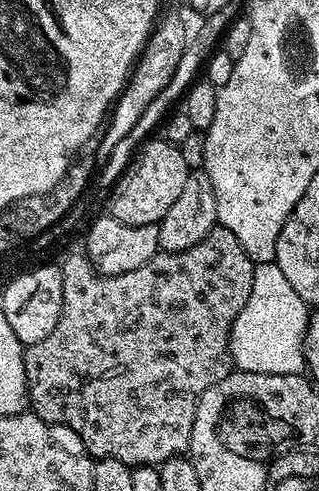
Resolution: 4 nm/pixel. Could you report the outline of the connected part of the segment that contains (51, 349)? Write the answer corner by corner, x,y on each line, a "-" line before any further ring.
217,225
198,245
190,245
190,249
182,249
178,253
160,251
152,259
146,261
138,269
122,272
121,275
103,276
92,266
89,258
83,254
72,255
63,260
62,273
62,317
58,317
58,325
54,325
54,333
46,337
46,341
31,344
24,352
24,368
28,382
28,402
31,410
42,421
57,423
74,433
83,441
88,454
93,460
113,459
122,461
127,467
156,467
168,459
183,456
190,445
190,433
194,429
194,413
200,395
210,389
222,377
233,370
232,352
228,349
228,338
232,332
238,313
242,313
242,305
246,305
246,297
250,297
250,289
254,285
254,264
246,257
246,249
230,233
230,229

